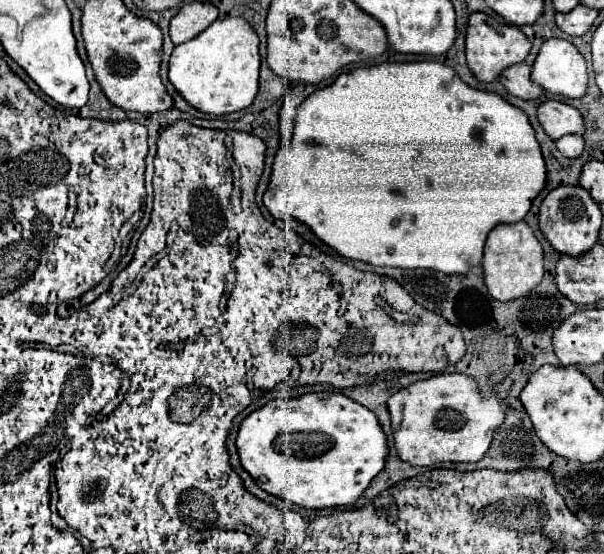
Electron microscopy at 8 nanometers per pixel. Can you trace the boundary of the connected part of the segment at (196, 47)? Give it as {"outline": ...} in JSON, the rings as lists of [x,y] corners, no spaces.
{"outline":[[[243,18],[215,20],[189,42],[175,46],[169,60],[169,80],[197,110],[229,114],[247,108],[259,90],[259,36]]]}

